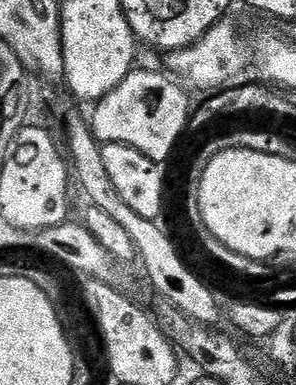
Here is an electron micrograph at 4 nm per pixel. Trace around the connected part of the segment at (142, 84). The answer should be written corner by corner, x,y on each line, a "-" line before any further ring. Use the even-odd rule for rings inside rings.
133,70
114,91
98,101
90,127
101,145
130,146
157,162
171,158
180,135
185,135
190,107
188,96
184,93
185,85
175,75
164,72

